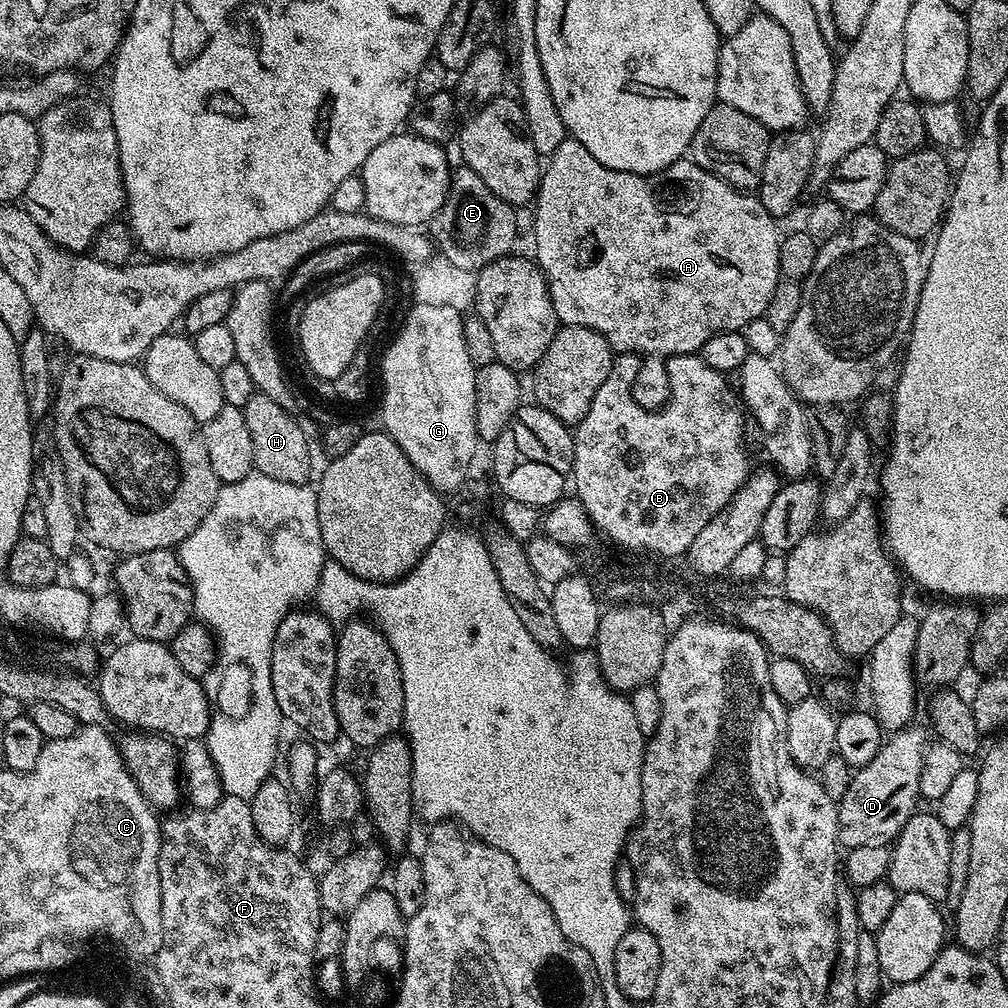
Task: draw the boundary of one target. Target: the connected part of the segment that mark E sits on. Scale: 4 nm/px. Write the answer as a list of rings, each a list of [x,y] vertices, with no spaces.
[[[460,166],[451,173],[445,201],[428,221],[426,232],[443,259],[461,270],[477,273],[515,249],[512,247],[516,244],[516,216],[512,212],[515,212],[513,205],[498,198],[498,194],[474,174],[474,170]]]

